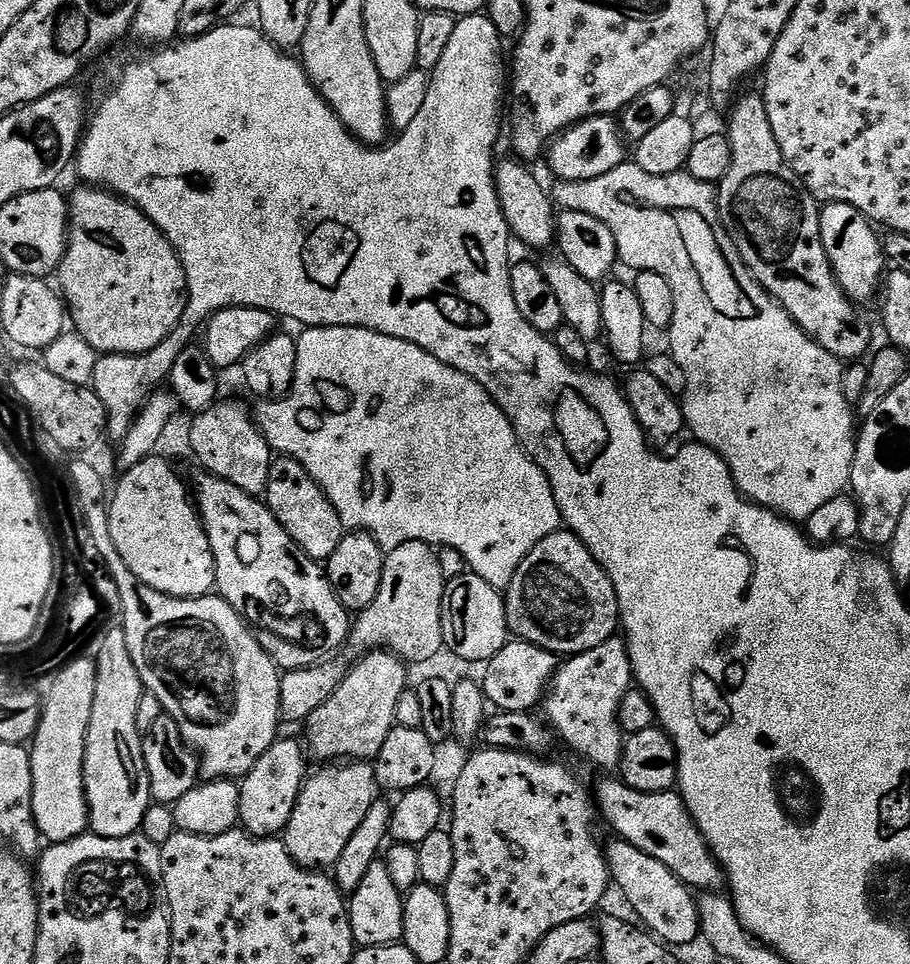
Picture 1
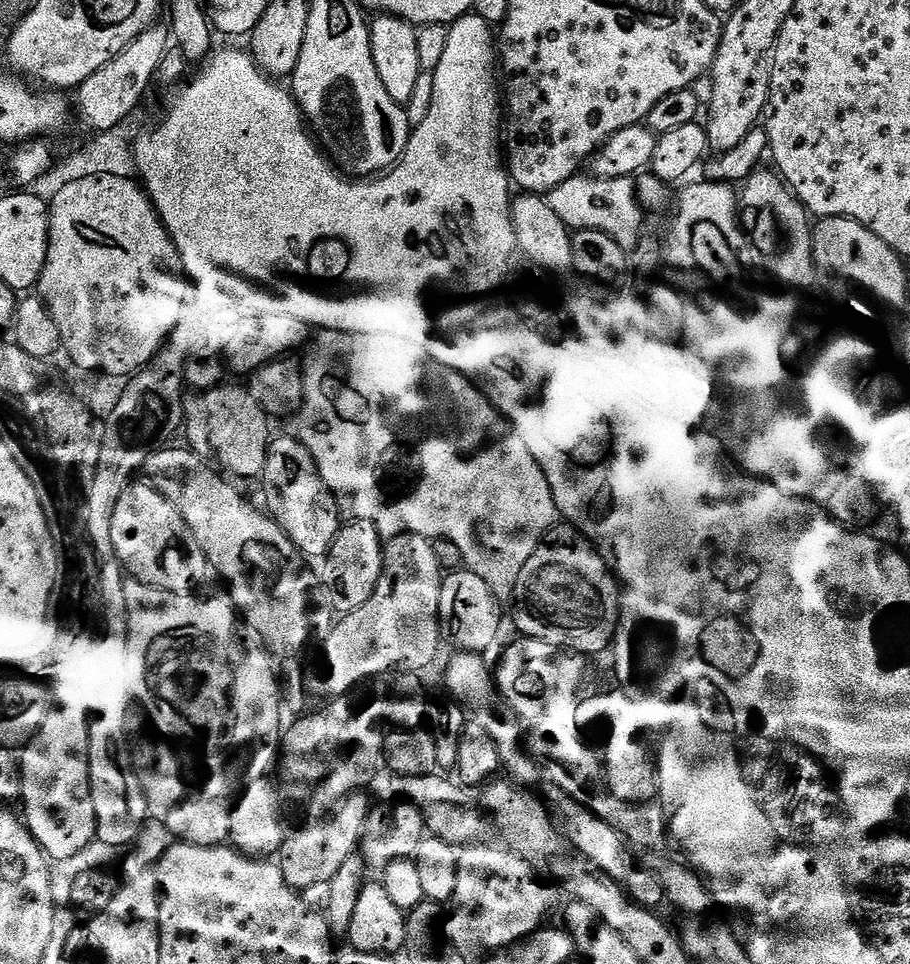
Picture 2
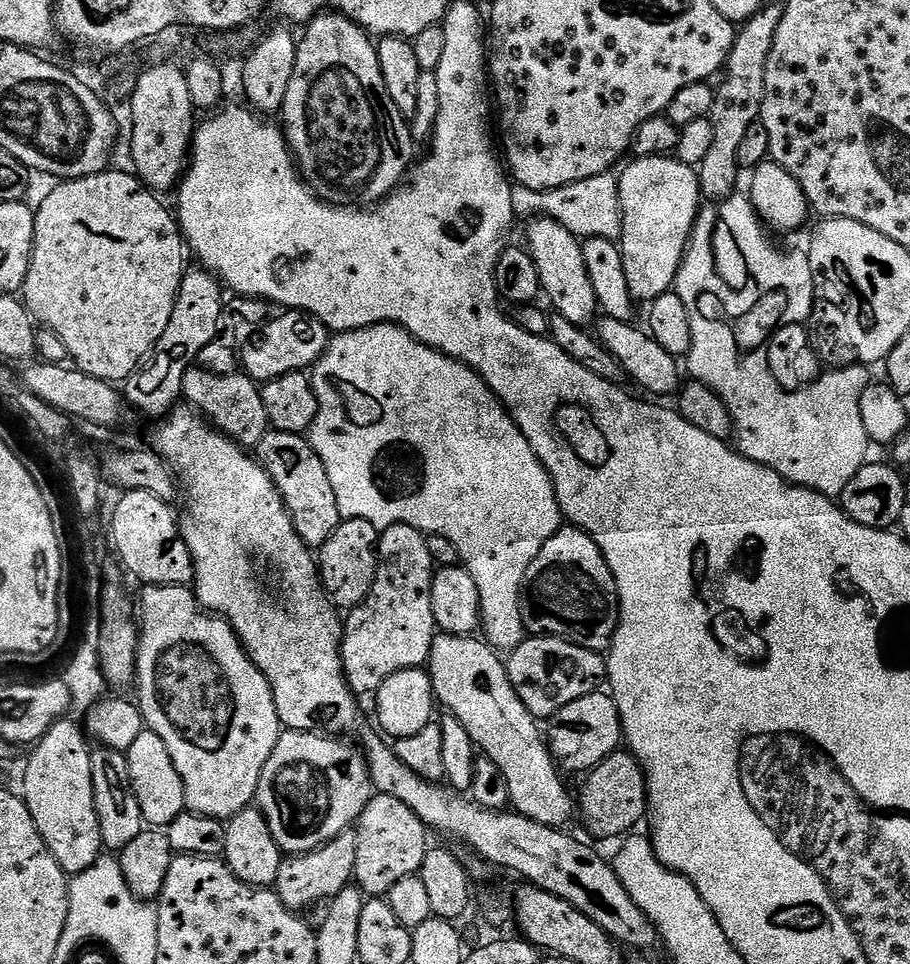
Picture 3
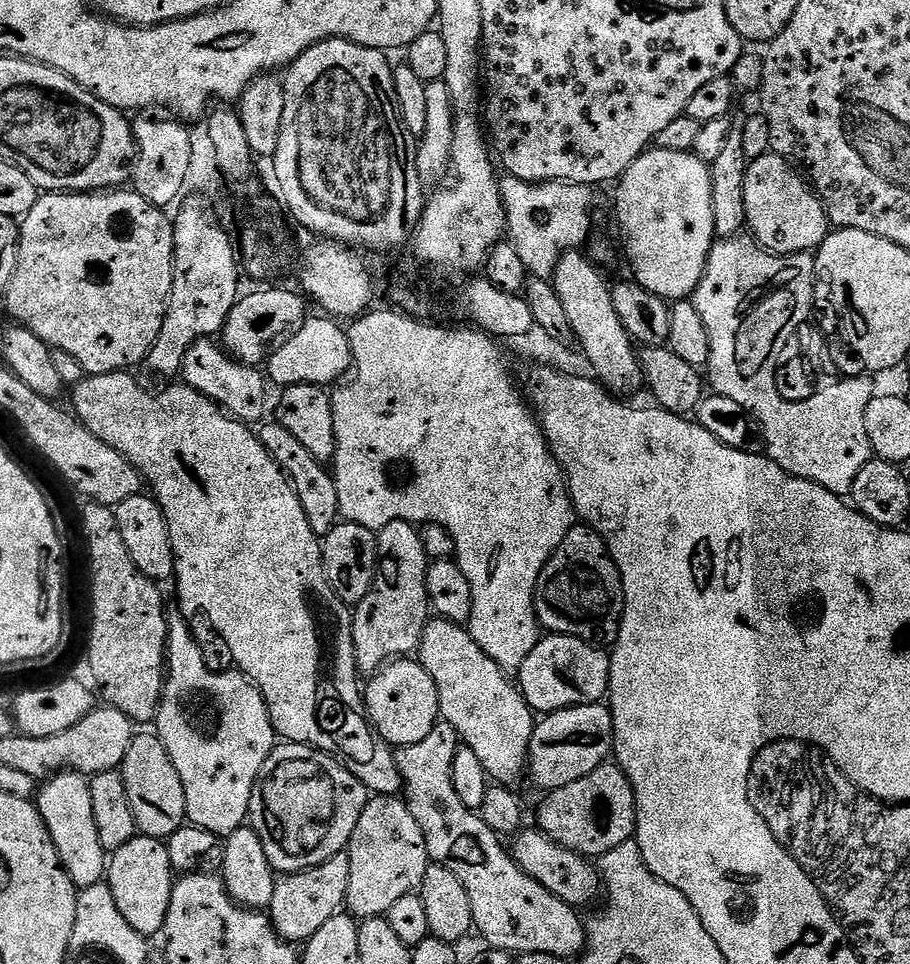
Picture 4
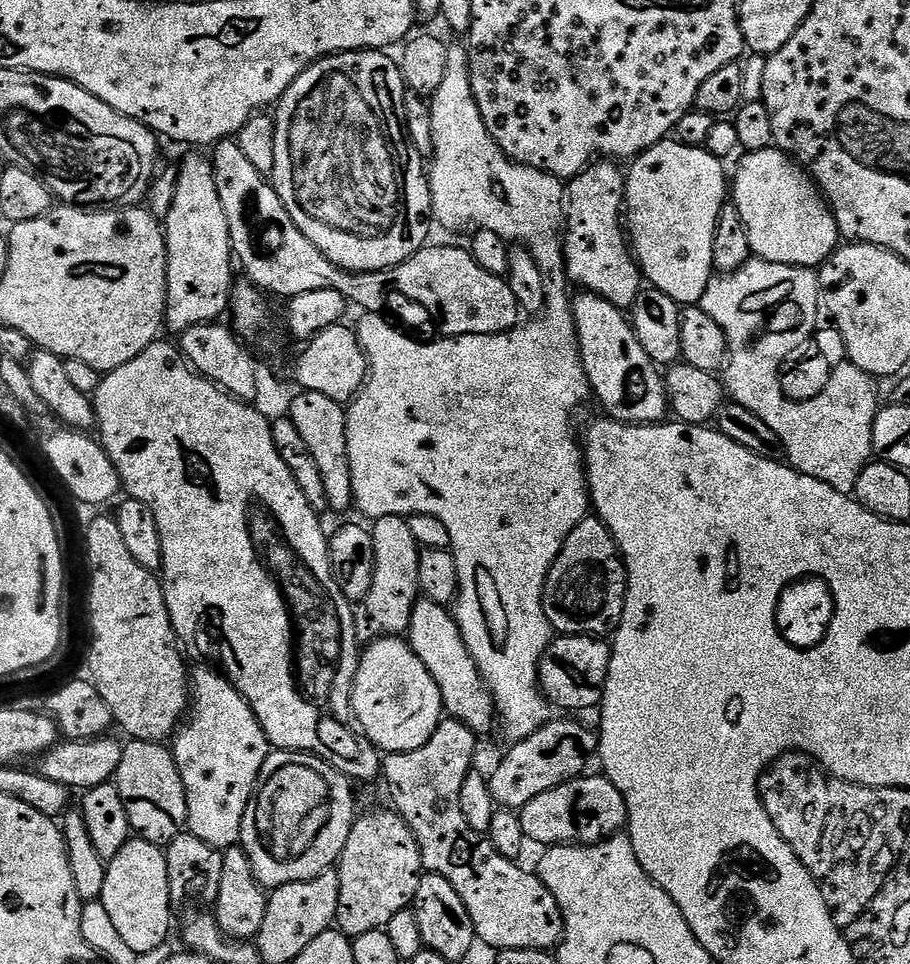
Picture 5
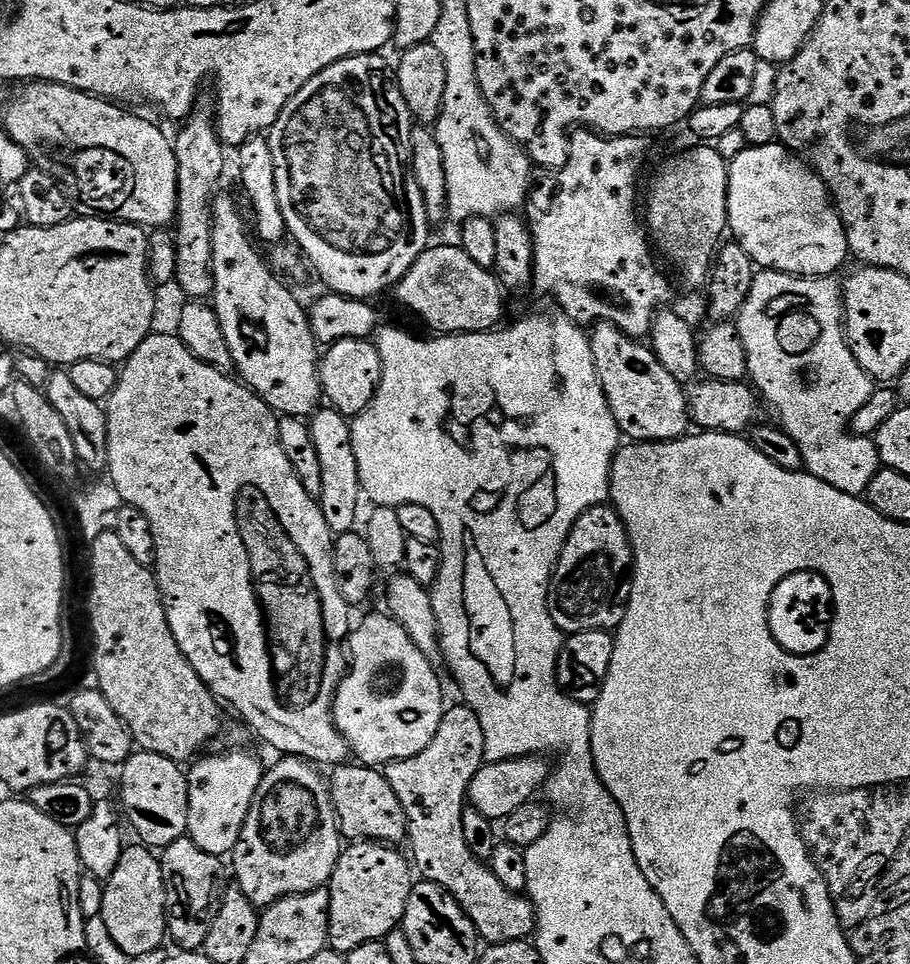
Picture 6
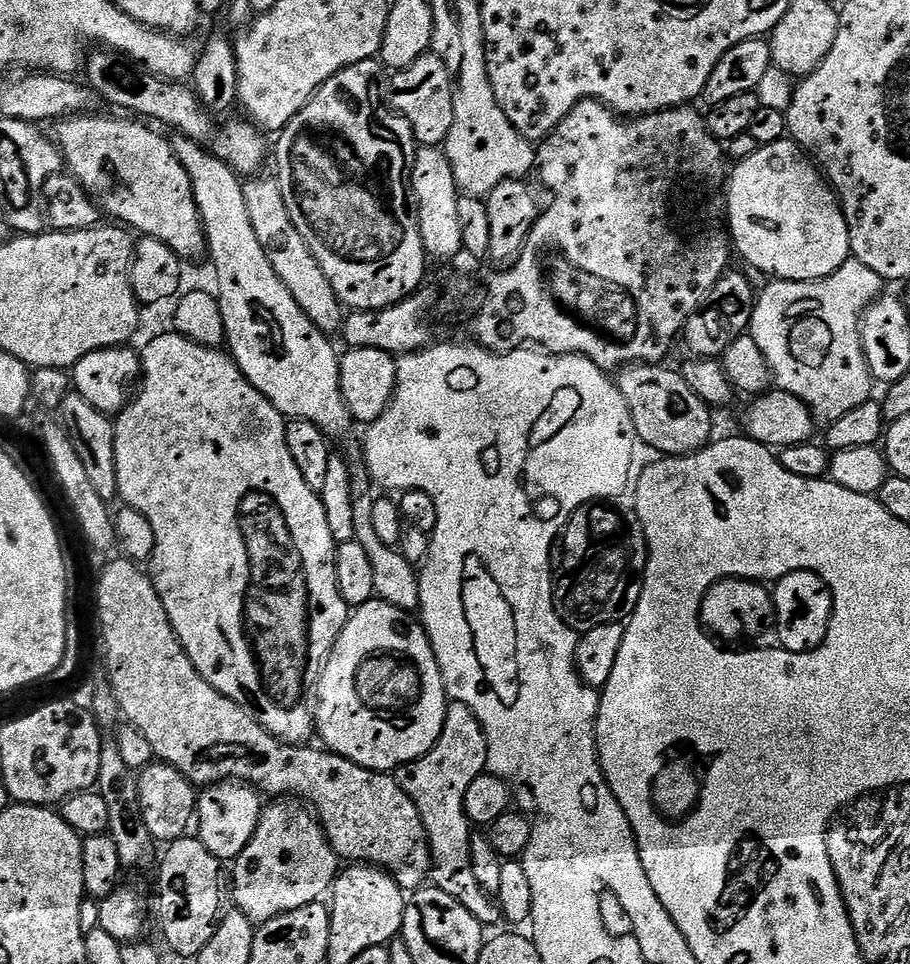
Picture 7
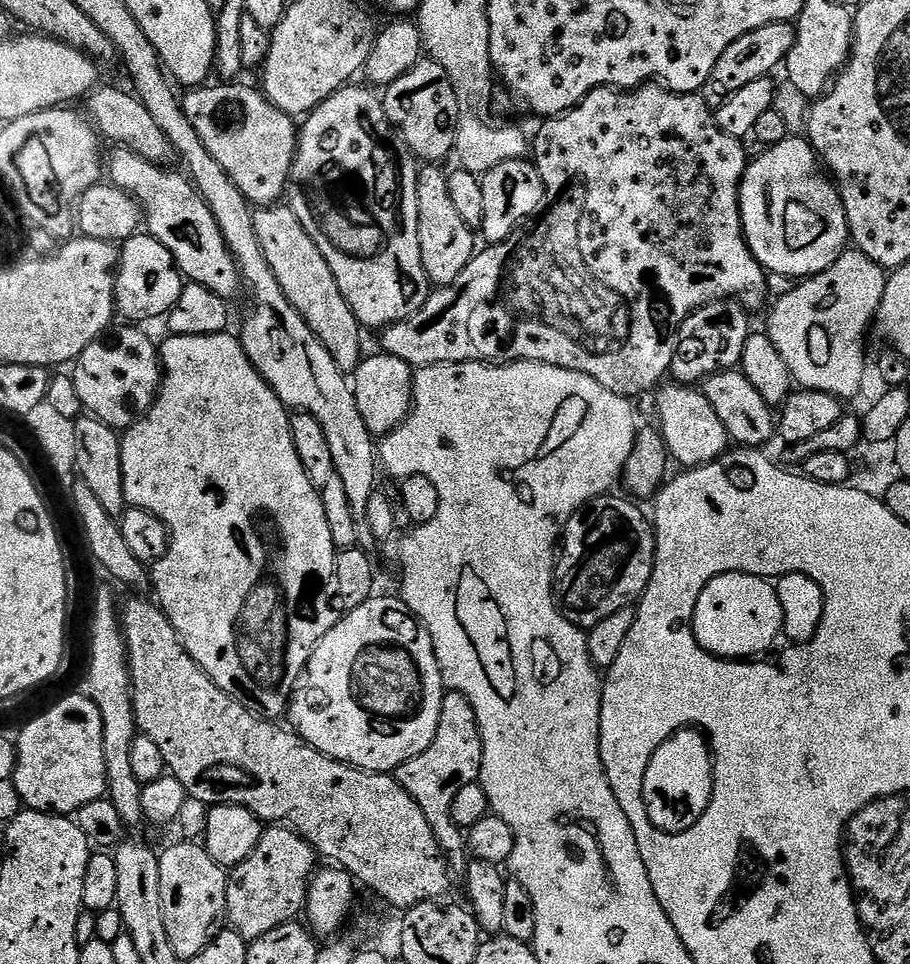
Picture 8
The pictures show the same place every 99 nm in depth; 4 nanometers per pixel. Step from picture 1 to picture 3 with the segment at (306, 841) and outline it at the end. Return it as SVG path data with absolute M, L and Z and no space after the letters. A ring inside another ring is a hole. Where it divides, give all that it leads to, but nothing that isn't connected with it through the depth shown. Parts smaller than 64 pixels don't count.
M349 830L338 834L329 844L315 848L312 852L289 855L281 859L274 891L280 896L280 901L297 914L303 913L303 908L330 902L343 888L353 883L357 850L358 838L355 831Z

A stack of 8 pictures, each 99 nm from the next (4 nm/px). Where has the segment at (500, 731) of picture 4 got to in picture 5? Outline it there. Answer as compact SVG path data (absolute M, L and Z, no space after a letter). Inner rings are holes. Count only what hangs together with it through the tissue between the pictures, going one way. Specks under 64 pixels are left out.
M421 598L412 607L406 639L414 654L418 654L418 662L422 662L422 666L430 670L430 678L438 682L445 713L477 734L494 728L498 717L496 706L492 703L492 693L462 638L455 615L445 605Z

